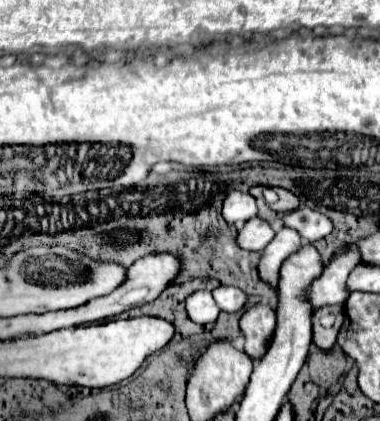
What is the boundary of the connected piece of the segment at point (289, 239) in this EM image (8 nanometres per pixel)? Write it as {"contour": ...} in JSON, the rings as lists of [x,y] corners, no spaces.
{"contour":[[[282,225],[276,231],[276,237],[266,245],[266,249],[262,251],[262,259],[260,259],[260,277],[270,283],[272,287],[278,285],[278,271],[282,261],[292,255],[294,251],[298,251],[302,245],[302,239],[298,237],[298,233],[286,225]]]}

